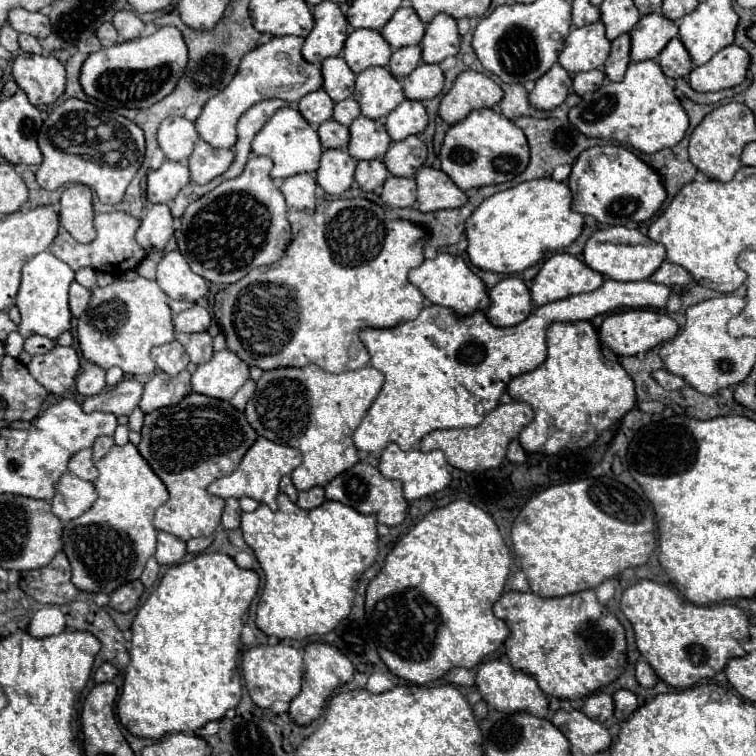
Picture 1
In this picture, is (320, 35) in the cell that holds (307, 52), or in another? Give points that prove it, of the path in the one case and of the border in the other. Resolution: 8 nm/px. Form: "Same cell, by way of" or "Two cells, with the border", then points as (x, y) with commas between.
Same cell, by way of (313, 39)

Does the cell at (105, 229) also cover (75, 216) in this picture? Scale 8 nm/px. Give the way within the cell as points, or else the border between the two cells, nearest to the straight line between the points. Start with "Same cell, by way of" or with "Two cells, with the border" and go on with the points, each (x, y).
Two cells, with the border (61, 228), (68, 231), (76, 241), (88, 244), (96, 238), (94, 219)

